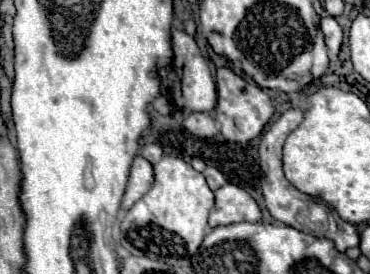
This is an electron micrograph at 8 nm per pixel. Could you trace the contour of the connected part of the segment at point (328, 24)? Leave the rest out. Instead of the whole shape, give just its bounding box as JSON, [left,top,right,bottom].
[321,17,343,53]

